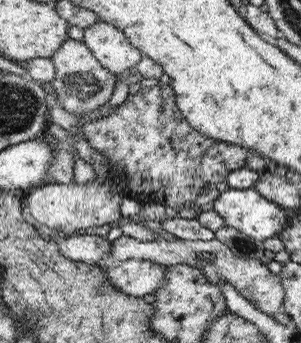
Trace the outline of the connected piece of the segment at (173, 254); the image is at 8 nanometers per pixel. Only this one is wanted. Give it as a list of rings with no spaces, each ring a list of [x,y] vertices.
[[[122,236],[111,243],[109,255],[102,260],[94,262],[100,268],[104,265],[109,265],[114,260],[126,259],[144,259],[151,260],[155,263],[171,266],[175,264],[188,264],[200,268],[205,277],[213,284],[225,284],[227,282],[230,286],[236,289],[238,294],[244,298],[251,300],[258,309],[264,314],[274,316],[280,312],[284,302],[284,287],[281,283],[280,275],[272,273],[266,264],[263,264],[259,259],[245,259],[236,256],[234,252],[230,251],[224,244],[219,241],[200,241],[200,240],[176,240],[175,242],[152,241],[139,242],[130,238],[130,236]]]

